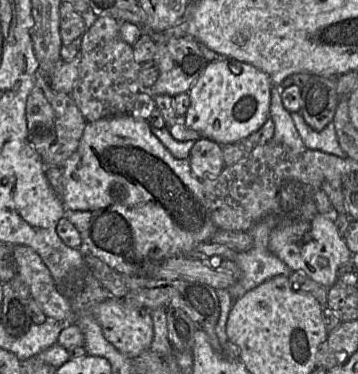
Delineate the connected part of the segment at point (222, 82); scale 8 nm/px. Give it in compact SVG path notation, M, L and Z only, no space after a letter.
M235 59L213 60L187 92L190 105L185 126L220 146L248 137L270 115L271 78L255 66Z

